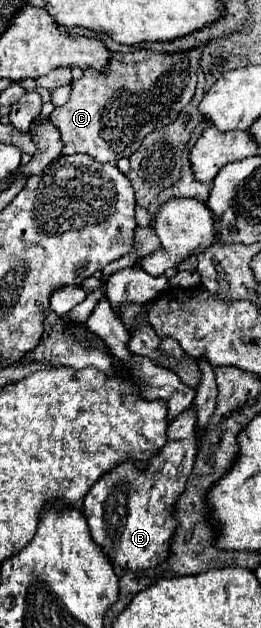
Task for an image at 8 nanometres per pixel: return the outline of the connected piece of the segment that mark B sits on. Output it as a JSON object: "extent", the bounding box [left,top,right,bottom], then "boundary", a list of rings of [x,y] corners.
{"extent":[82,408,196,570],"boundary":[[[190,408],[184,414],[180,414],[174,422],[170,422],[170,426],[168,426],[168,444],[160,450],[158,456],[152,458],[152,462],[150,462],[150,466],[146,466],[146,470],[140,472],[128,460],[126,464],[120,464],[118,468],[114,468],[106,476],[102,476],[92,486],[88,496],[84,498],[82,512],[88,520],[92,540],[102,548],[102,552],[106,554],[106,558],[110,560],[110,564],[114,568],[148,570],[148,568],[154,568],[154,566],[166,562],[174,530],[180,524],[176,520],[176,502],[184,492],[186,480],[188,480],[188,476],[192,472],[192,466],[194,466],[194,460],[196,460],[196,432],[194,432],[194,428],[196,428],[196,410]]]}

